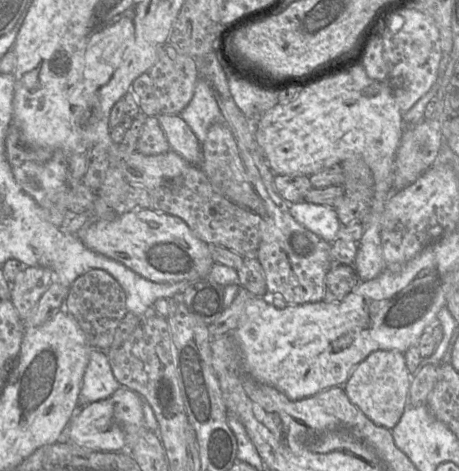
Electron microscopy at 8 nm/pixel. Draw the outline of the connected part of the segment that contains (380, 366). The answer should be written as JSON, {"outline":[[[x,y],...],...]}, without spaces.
{"outline":[[[377,350],[367,356],[352,372],[343,388],[355,405],[374,424],[390,431],[401,419],[407,405],[411,383],[404,354],[399,351]]]}

